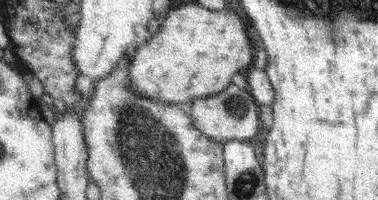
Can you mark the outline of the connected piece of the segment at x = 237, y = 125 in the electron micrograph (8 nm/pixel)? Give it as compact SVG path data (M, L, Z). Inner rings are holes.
M235 84L216 95L195 99L187 106L187 110L195 126L204 132L204 135L223 143L228 140L250 141L256 136L262 124L259 118L259 105L253 95L246 93L246 89L244 91L238 89Z

